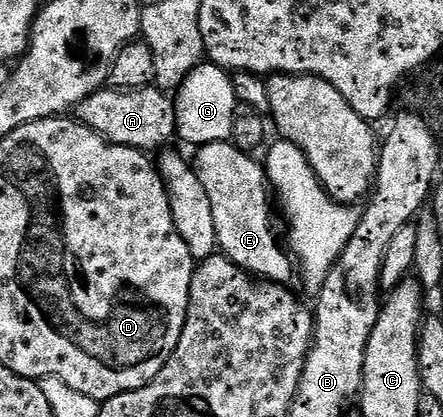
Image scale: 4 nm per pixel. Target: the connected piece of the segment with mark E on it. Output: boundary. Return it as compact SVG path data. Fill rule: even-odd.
M231 141L206 143L195 154L194 169L210 199L216 244L224 257L257 279L291 283L294 258L276 239L276 226L272 223L274 198L265 167L261 163L259 166L251 153L240 150Z

